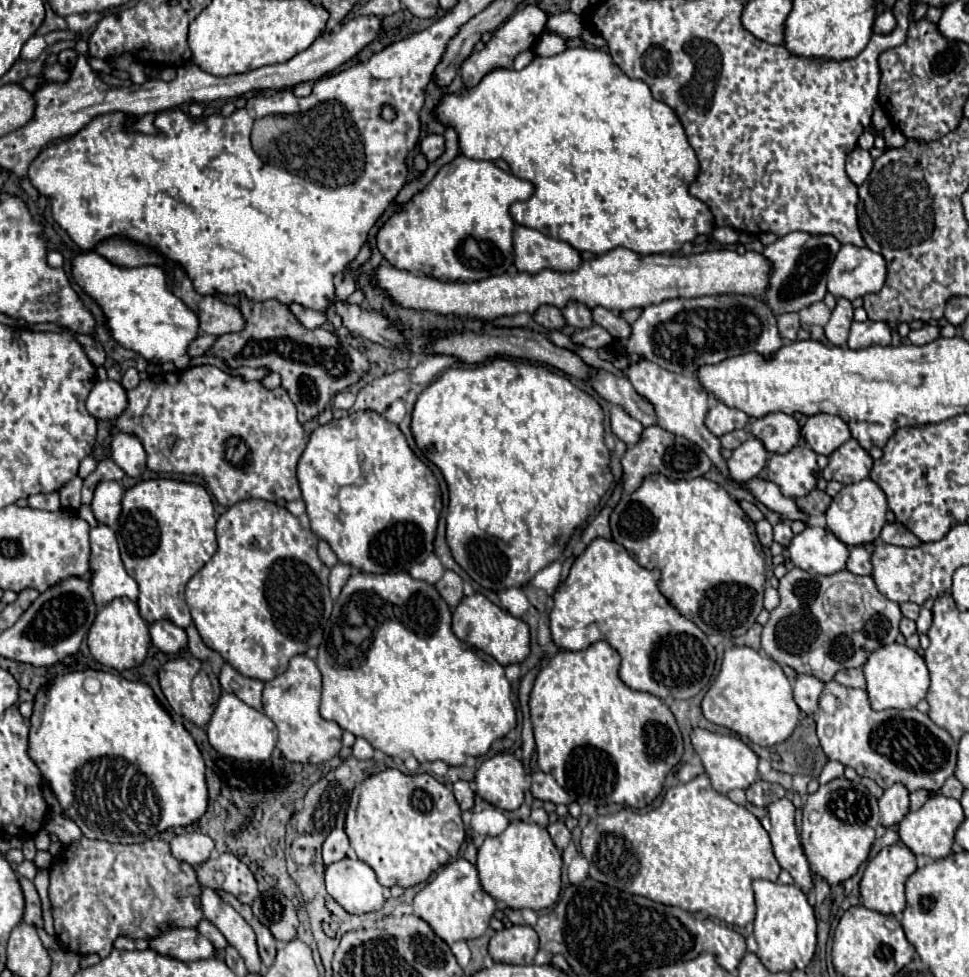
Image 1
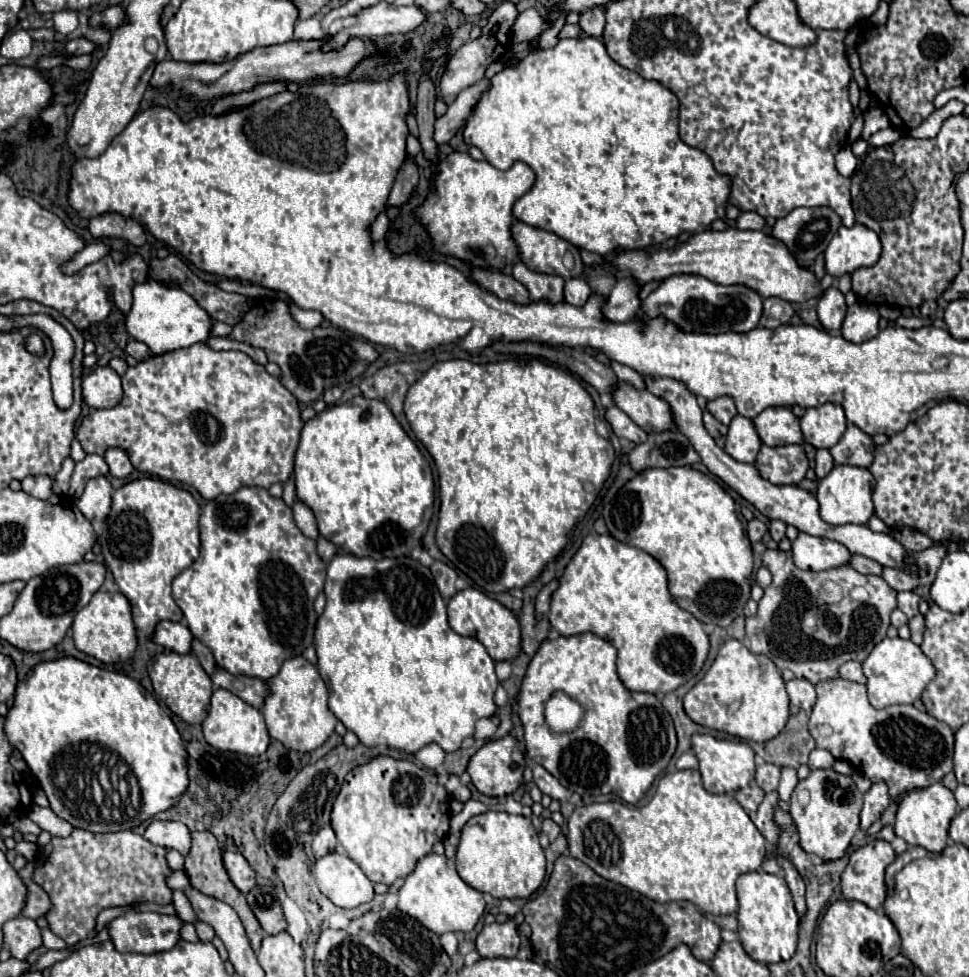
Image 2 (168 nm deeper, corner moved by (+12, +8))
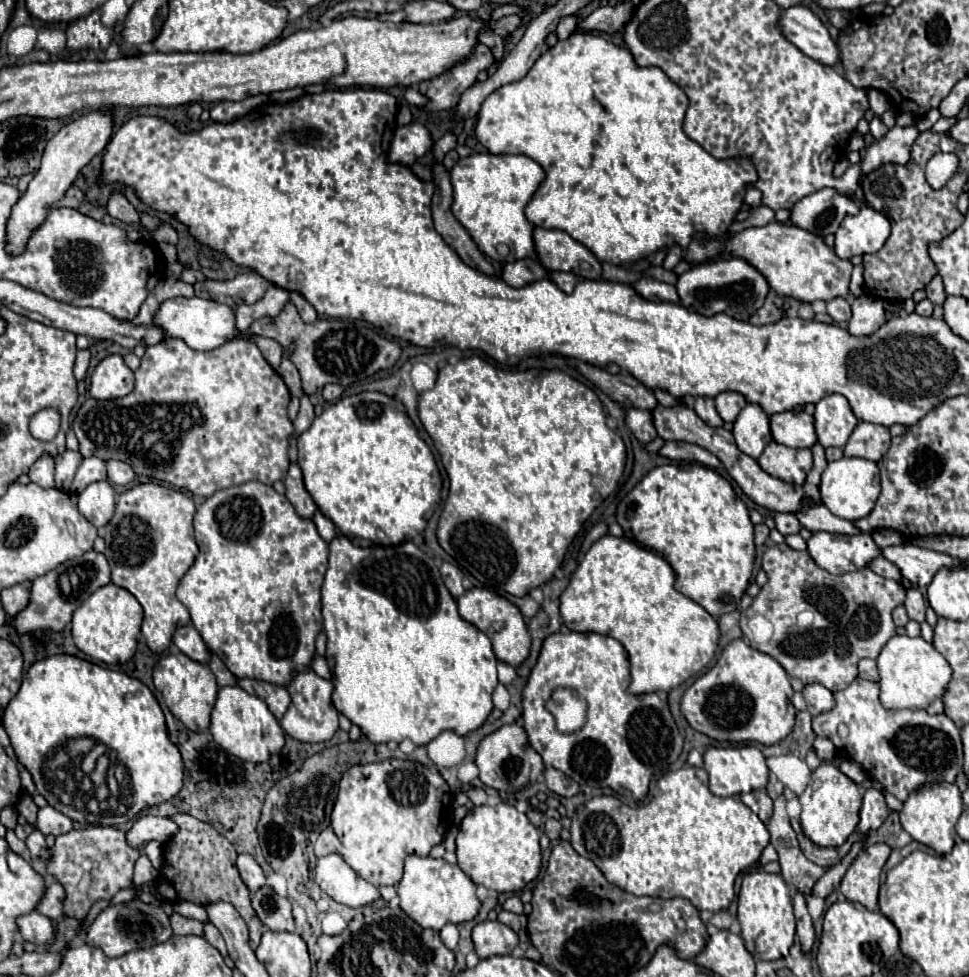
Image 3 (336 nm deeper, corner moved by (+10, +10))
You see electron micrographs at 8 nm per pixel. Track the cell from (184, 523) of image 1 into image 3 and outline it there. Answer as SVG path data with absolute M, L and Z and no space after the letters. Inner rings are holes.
M139 484L131 490L125 490L123 494L119 494L117 500L117 508L113 518L109 520L109 524L103 528L103 540L107 544L105 548L105 558L111 564L111 582L129 590L137 602L143 606L143 626L141 632L147 640L147 646L153 652L163 652L169 648L171 644L171 636L173 630L177 626L189 624L189 612L187 608L175 598L175 590L179 580L183 578L183 574L189 570L189 566L193 564L199 548L195 544L195 532L193 532L193 516L195 516L195 504L193 500L173 488L165 488L161 484Z

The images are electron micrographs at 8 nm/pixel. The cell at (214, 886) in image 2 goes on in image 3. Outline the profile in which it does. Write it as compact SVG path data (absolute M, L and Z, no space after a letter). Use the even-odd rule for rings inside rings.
M177 814L173 816L173 820L179 824L179 832L165 846L165 864L163 870L159 872L159 884L155 894L161 900L169 900L169 902L183 902L183 900L195 904L209 904L219 900L231 902L235 910L241 914L241 918L247 922L251 934L249 946L255 950L261 942L261 934L265 928L255 916L251 908L251 892L247 890L247 886L243 884L237 872L235 848L229 844L225 836L221 836L207 822L201 822L189 814Z

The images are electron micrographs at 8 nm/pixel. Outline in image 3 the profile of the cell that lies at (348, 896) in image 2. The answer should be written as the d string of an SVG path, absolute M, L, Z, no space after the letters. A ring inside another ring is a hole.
M329 854L317 860L315 882L335 902L359 908L379 898L379 890L363 880L339 854Z

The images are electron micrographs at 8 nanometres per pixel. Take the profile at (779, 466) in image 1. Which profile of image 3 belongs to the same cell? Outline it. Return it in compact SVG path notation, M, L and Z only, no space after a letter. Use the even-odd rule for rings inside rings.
M769 442L757 462L769 476L801 486L805 482L807 472L811 470L813 456L807 448L789 448L777 442Z

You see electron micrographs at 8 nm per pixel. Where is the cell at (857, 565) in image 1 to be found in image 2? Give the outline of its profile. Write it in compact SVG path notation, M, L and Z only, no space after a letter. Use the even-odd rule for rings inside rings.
M855 554L855 556L851 558L849 566L855 568L857 572L861 572L861 574L881 574L881 572L883 572L883 566L881 566L879 562L869 560L869 558L865 558L865 556L859 556L859 554Z

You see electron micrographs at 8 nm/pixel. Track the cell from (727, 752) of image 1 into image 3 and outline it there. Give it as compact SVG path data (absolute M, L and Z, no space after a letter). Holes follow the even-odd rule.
M729 746L729 748L707 748L703 754L705 770L709 774L709 790L715 796L737 796L751 790L763 790L767 784L767 764L761 750L755 746Z

